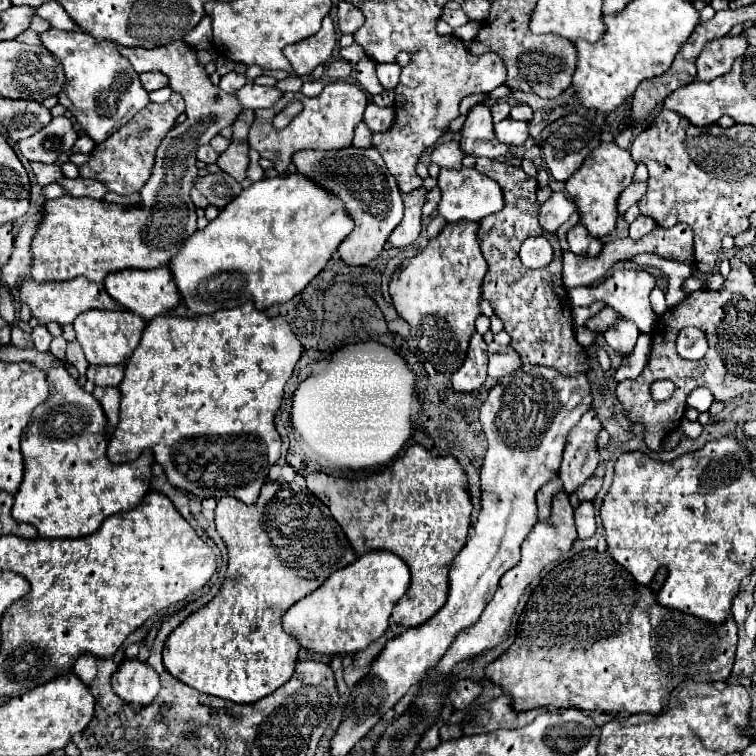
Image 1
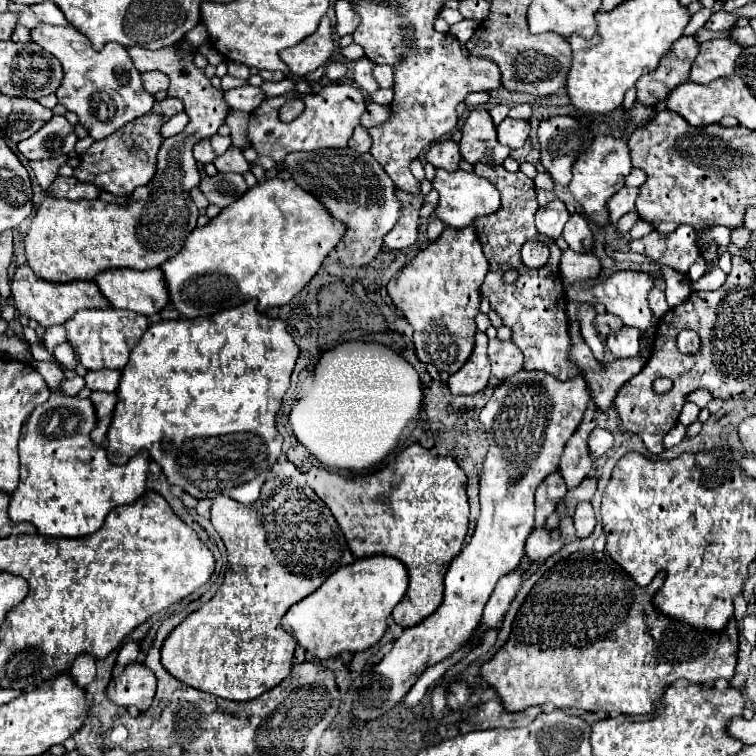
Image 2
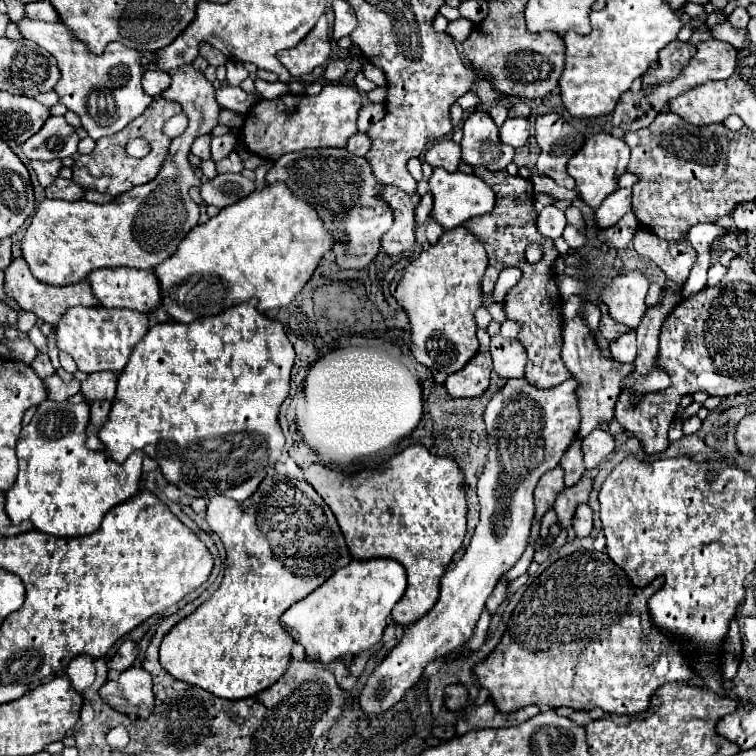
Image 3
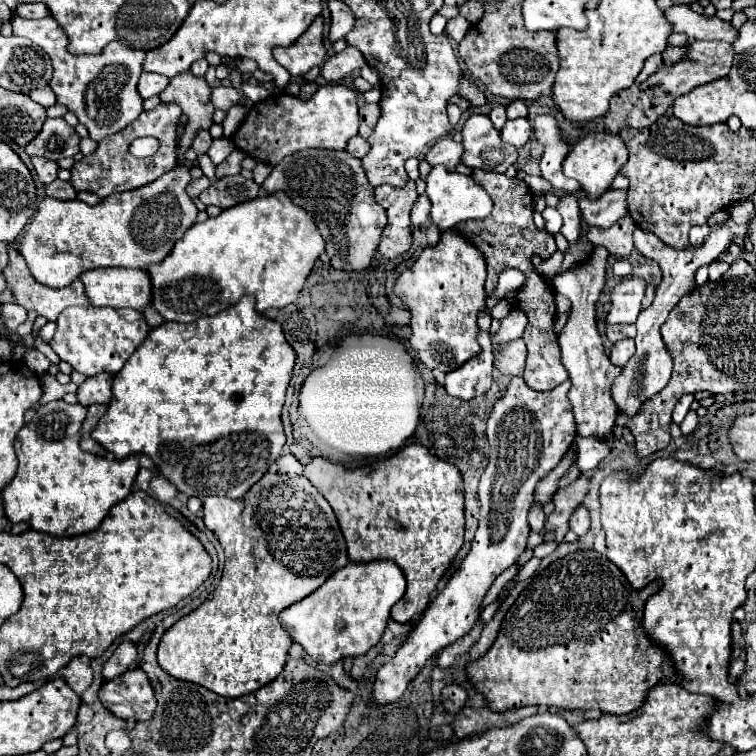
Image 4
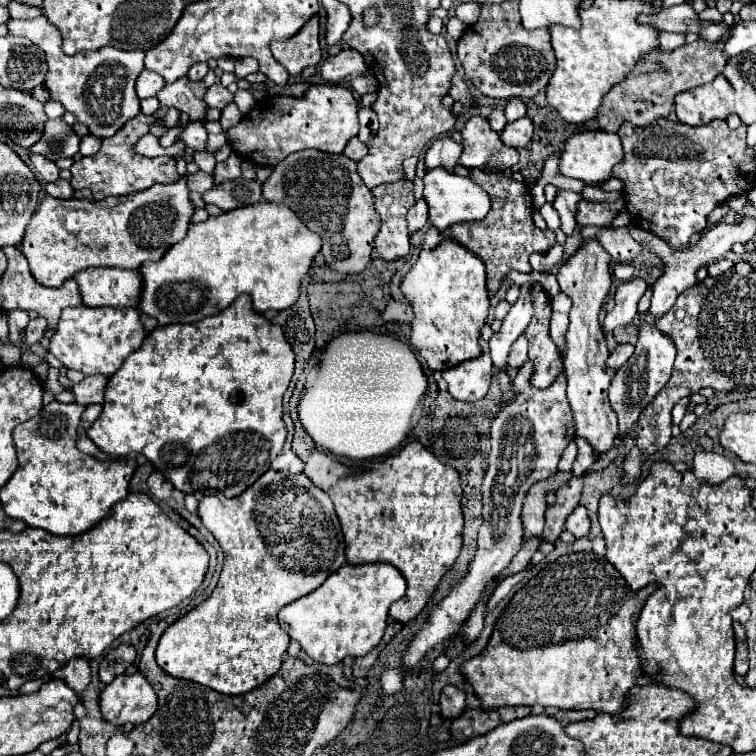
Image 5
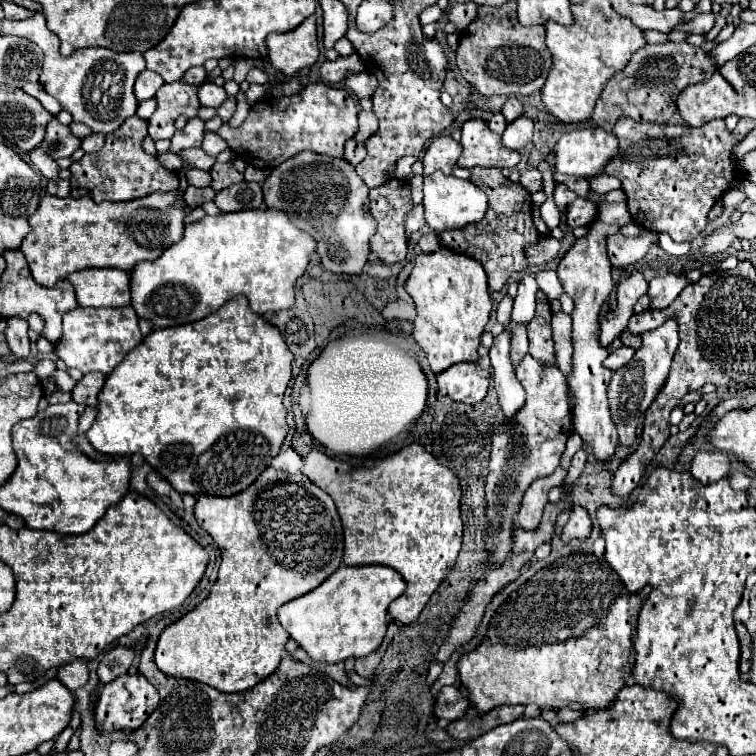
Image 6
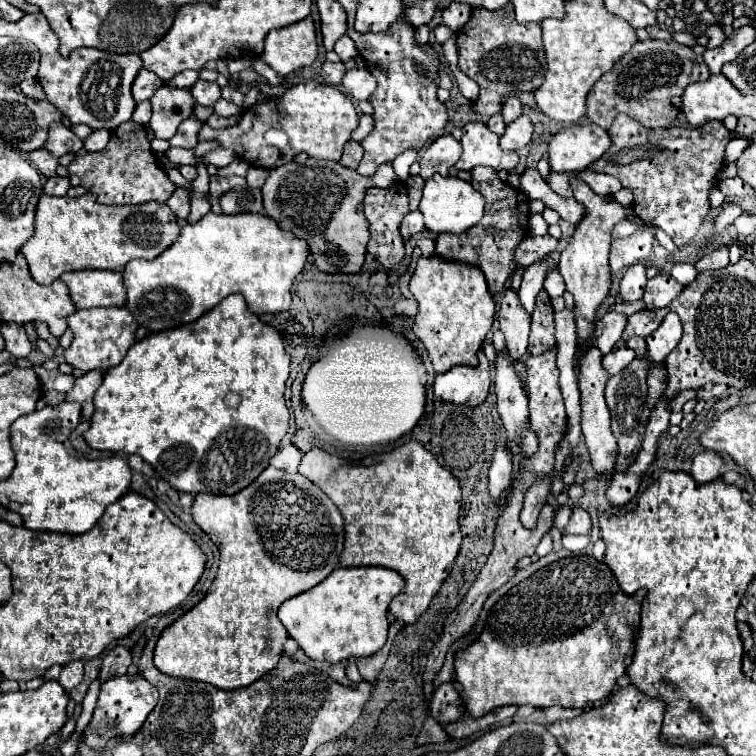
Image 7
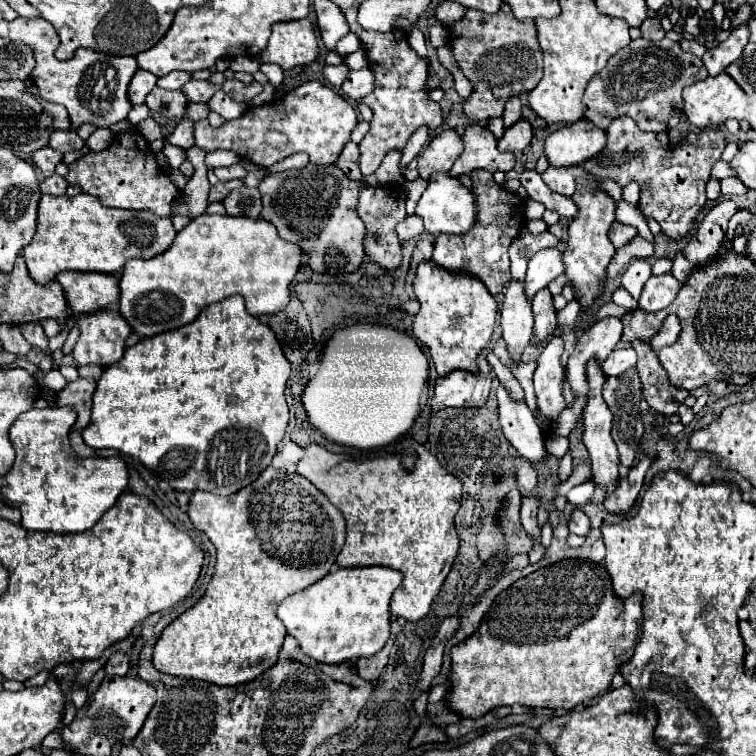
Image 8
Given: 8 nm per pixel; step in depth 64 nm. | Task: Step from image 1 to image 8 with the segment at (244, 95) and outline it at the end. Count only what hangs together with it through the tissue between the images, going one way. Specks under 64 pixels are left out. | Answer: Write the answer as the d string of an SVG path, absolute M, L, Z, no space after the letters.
M190 80L190 82L186 82L180 90L184 90L184 96L186 96L190 102L208 102L218 88L220 88L220 86L210 84L210 82Z

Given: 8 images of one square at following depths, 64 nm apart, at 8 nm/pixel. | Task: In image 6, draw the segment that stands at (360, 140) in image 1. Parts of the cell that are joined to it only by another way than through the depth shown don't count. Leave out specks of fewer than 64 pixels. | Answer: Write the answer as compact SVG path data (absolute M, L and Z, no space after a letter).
M354 138L346 142L346 150L344 150L344 160L348 160L352 166L358 166L366 156L366 148L362 142L356 142Z

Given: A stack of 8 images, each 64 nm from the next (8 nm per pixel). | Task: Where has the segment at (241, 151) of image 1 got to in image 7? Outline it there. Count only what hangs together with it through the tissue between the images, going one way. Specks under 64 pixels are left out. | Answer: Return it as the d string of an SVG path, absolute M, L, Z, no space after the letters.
M208 166L208 174L210 174L210 196L212 198L220 198L224 192L236 188L236 186L246 186L246 178L240 176L230 176L230 178L220 178L216 174L214 166Z

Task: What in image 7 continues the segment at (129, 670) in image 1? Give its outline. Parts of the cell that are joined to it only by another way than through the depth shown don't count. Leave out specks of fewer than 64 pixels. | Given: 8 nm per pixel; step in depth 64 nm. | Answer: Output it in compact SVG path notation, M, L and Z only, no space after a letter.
M124 674L124 676L116 676L112 680L106 680L106 682L102 682L92 720L82 732L82 740L90 748L104 752L110 738L134 736L140 730L140 726L144 724L144 720L148 718L148 714L154 710L156 704L158 704L158 690L150 682L146 682L140 674L136 674L136 676Z

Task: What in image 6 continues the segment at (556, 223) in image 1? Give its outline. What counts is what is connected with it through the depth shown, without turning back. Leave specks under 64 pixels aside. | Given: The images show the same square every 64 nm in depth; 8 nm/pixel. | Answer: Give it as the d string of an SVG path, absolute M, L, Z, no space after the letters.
M546 200L542 206L540 206L540 214L547 226L552 229L558 227L561 223L560 211L556 208L554 200Z

